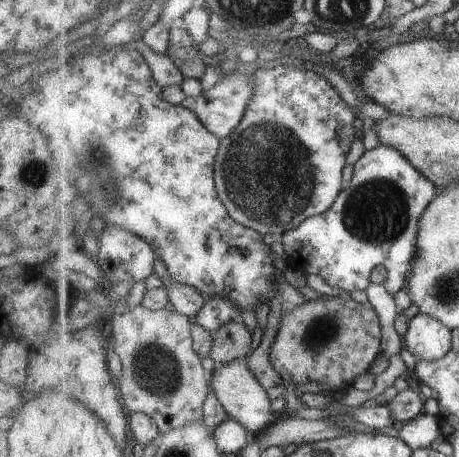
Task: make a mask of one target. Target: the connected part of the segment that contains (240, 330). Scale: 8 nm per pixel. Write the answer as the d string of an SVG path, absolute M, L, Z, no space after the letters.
M230 322L211 332L214 344L210 358L216 364L226 364L237 358L248 357L252 350L249 349L252 333L244 322Z

